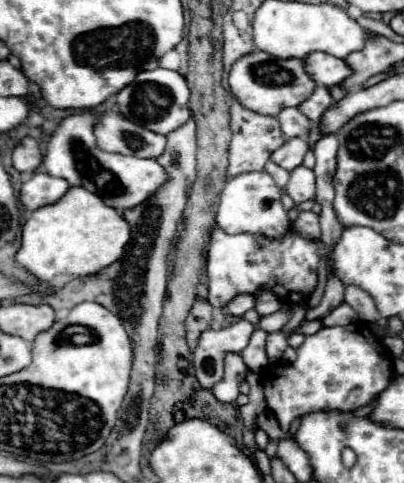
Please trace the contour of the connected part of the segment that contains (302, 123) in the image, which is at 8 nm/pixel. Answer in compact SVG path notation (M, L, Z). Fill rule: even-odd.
M296 107L282 109L278 113L278 121L282 133L288 137L306 137L312 129L312 121L306 115L302 115Z

